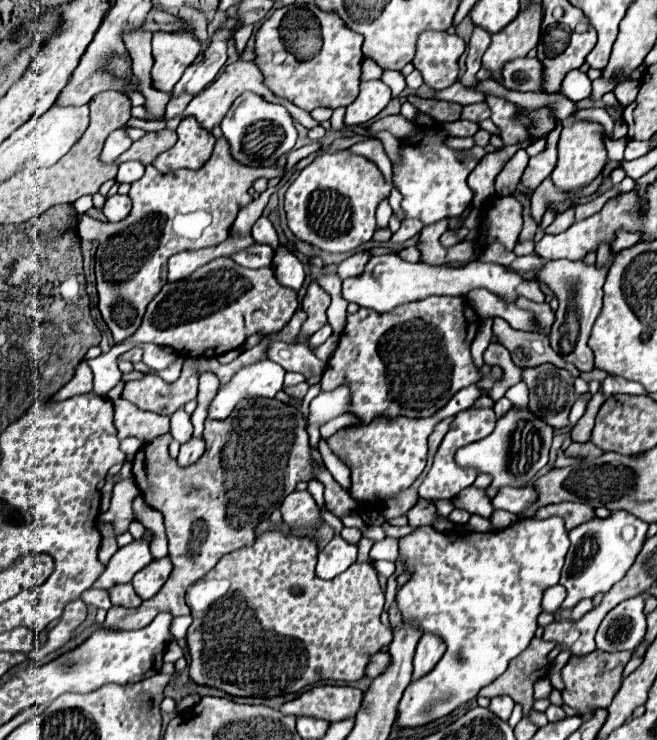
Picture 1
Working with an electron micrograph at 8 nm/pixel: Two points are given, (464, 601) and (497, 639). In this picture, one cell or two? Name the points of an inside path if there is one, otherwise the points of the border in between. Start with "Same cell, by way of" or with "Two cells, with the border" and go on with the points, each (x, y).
Same cell, by way of (481, 624)

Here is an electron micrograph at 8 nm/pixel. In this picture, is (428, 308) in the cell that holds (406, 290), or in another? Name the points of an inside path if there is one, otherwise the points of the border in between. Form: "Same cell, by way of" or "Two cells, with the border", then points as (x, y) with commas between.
Two cells, with the border (359, 307), (384, 313), (390, 312), (390, 310), (406, 304), (406, 302), (423, 300), (433, 295), (465, 297)

